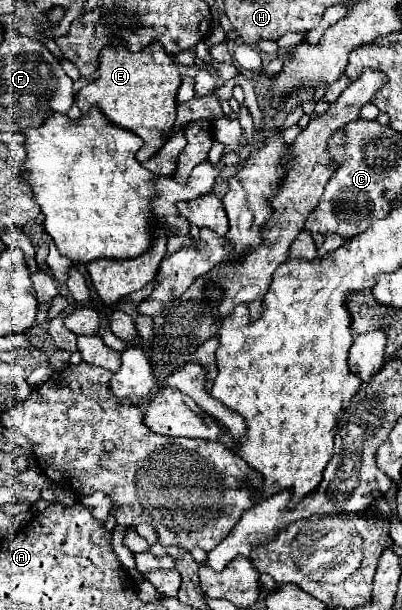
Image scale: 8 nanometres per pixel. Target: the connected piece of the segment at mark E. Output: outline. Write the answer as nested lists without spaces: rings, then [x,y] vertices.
[[[153,42],[141,52],[129,52],[121,44],[109,44],[101,50],[99,78],[83,86],[75,102],[83,114],[97,104],[113,124],[139,134],[143,138],[141,160],[147,160],[163,146],[163,134],[169,134],[175,124],[175,90],[179,84],[181,74],[177,62],[165,52],[161,42]]]

